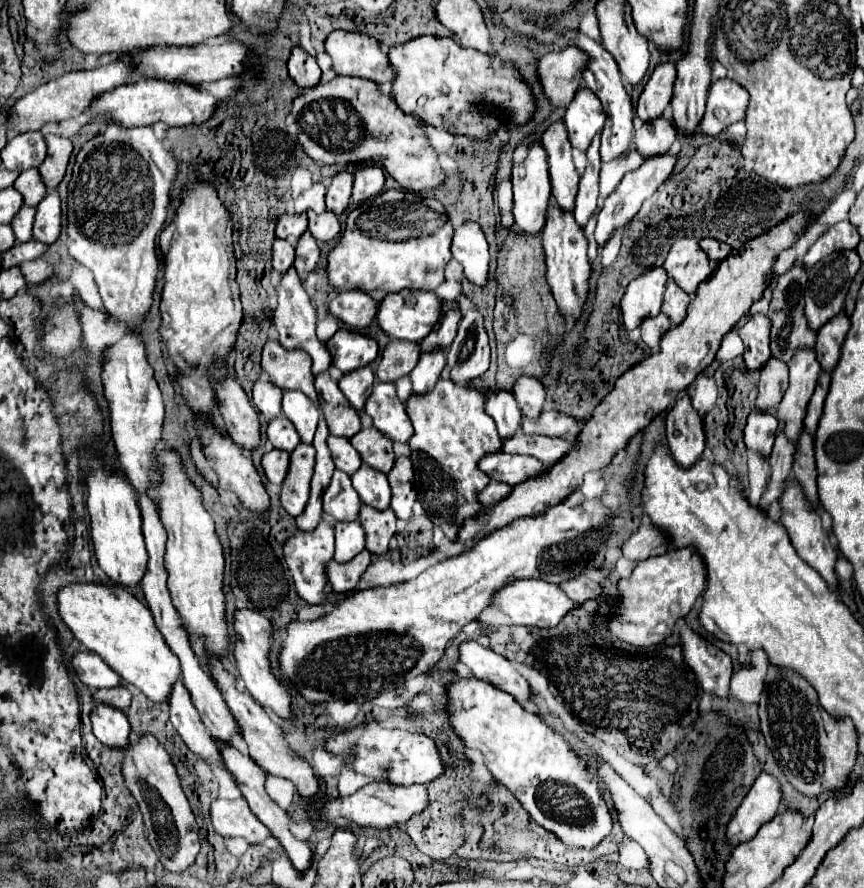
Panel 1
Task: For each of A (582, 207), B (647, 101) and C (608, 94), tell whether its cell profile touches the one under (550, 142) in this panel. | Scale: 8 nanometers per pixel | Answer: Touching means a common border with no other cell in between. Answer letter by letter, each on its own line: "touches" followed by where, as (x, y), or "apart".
A: touches (575, 193)
B: apart
C: apart

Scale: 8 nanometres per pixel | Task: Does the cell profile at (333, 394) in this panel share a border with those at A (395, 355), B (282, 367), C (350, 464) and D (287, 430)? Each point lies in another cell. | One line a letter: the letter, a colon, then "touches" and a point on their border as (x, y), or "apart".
A: apart
B: touches (315, 389)
C: touches (340, 436)
D: apart

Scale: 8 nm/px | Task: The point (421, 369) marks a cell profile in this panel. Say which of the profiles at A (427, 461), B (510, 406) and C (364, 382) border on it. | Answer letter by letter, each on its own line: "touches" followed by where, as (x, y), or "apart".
A: touches (427, 391)
B: apart
C: apart

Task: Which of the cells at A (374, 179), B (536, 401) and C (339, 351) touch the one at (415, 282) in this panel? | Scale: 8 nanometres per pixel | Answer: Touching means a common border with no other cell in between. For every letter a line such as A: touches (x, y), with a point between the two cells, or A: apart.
A: touches (369, 197)
B: apart
C: touches (350, 329)

